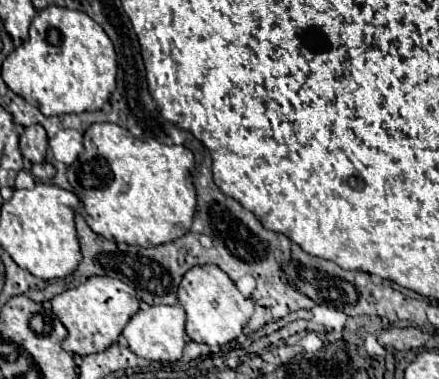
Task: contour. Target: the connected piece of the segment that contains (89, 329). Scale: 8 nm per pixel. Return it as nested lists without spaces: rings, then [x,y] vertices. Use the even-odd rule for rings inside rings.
[[[89,277],[79,287],[71,287],[51,299],[51,309],[57,319],[69,331],[67,339],[63,339],[61,347],[69,353],[91,355],[105,351],[109,345],[117,343],[127,321],[139,311],[139,299],[135,291],[113,277]]]

